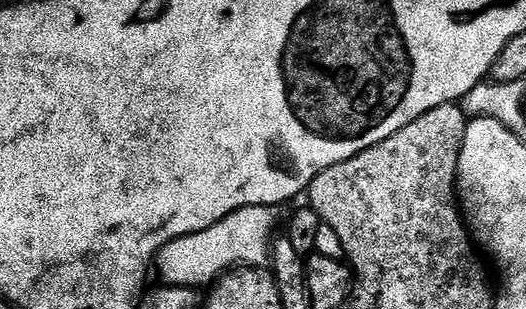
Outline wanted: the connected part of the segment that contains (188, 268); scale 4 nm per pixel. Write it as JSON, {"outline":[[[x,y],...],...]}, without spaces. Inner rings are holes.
{"outline":[[[271,206],[238,208],[202,232],[170,240],[170,244],[156,253],[154,274],[156,270],[159,281],[166,286],[201,288],[204,285],[207,287],[229,270],[263,267],[269,261],[270,247],[277,233],[276,214],[277,211]]]}

